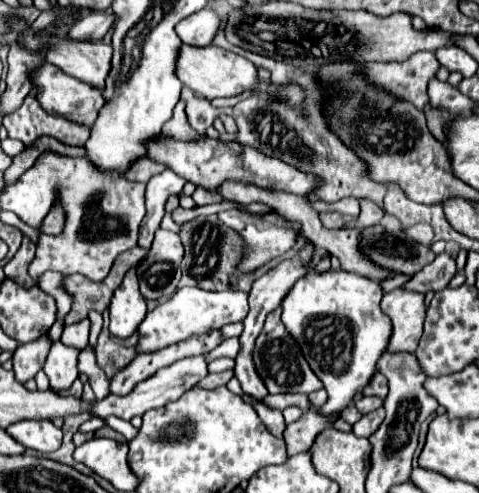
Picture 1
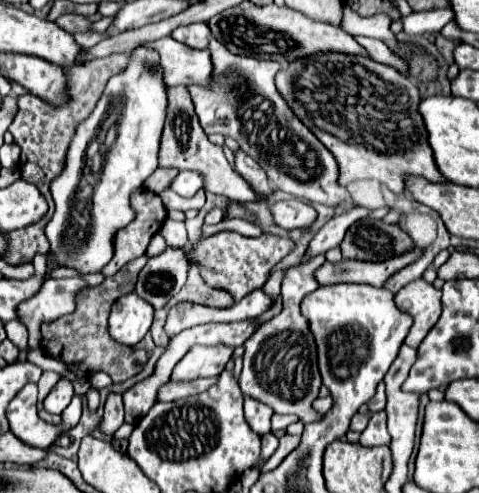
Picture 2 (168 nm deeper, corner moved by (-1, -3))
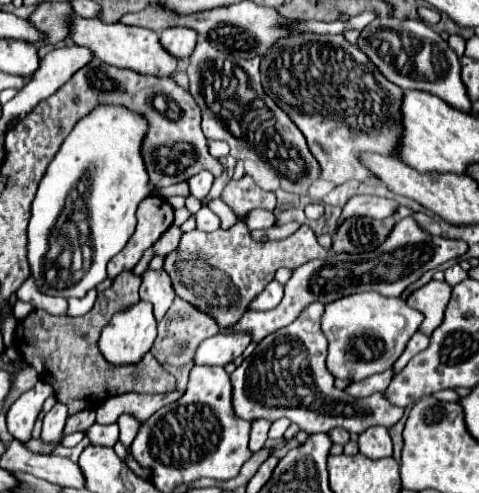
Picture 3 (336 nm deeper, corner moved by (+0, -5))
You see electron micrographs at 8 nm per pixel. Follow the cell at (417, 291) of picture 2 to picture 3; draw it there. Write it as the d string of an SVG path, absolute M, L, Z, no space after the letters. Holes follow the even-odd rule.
M430 281L424 287L420 287L408 295L406 303L424 315L420 333L432 335L432 331L442 323L444 309L450 299L450 289L452 287L444 281Z

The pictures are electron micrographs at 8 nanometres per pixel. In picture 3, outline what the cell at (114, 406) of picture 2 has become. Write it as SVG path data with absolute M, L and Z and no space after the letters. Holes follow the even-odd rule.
M94 423L86 435L90 437L90 443L92 445L106 445L106 447L114 447L114 443L118 441L118 425L112 423L112 425L100 425L100 423Z

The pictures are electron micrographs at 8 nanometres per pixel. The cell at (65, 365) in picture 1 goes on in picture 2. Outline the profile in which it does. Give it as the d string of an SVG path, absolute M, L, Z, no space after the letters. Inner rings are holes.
M59 381L59 383L53 387L53 391L47 395L47 399L43 401L43 405L45 405L45 409L47 409L49 413L61 415L63 409L69 405L73 393L75 393L75 391L73 391L71 381Z

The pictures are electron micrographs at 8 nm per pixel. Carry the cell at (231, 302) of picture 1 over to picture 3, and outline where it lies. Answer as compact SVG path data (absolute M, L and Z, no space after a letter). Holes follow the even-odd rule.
M270 281L266 285L266 289L254 301L250 301L248 309L252 309L252 311L270 311L280 303L282 295L284 295L284 287L276 281Z

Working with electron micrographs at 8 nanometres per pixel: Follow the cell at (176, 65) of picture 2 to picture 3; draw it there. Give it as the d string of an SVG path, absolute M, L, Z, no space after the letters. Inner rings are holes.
M74 17L72 25L72 39L80 47L88 47L94 51L98 59L102 59L108 65L116 65L122 69L132 69L140 75L154 75L154 77L174 77L178 71L178 57L170 55L162 43L156 31L146 27L130 27L122 23L104 23L100 19L82 19Z

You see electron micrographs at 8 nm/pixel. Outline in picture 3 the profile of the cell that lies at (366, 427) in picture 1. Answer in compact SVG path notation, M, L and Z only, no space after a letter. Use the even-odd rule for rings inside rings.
M370 427L358 437L360 453L370 459L382 459L392 455L392 439L386 427Z

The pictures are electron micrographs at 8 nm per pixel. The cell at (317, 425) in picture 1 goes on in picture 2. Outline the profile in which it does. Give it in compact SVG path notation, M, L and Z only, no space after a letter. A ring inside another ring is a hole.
M283 435L281 439L279 439L279 447L277 447L277 451L263 463L263 473L267 473L267 471L273 471L297 445L299 445L299 441L301 441L301 437L295 437L295 435Z

